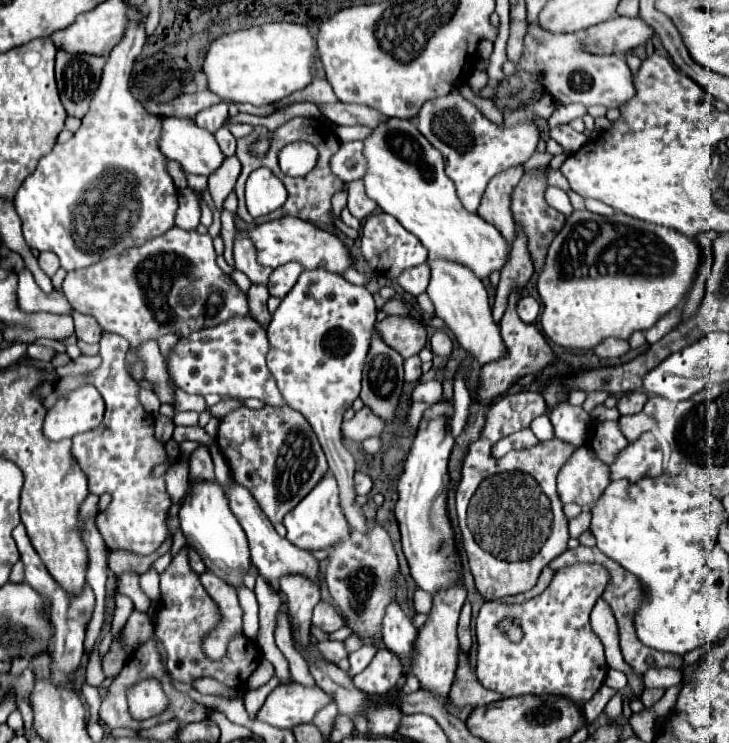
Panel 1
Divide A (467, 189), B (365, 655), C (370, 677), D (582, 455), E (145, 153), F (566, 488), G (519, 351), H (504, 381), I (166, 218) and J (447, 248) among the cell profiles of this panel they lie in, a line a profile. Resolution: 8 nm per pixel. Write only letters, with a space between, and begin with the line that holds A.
A
B
C
D F
E I
G H
J

